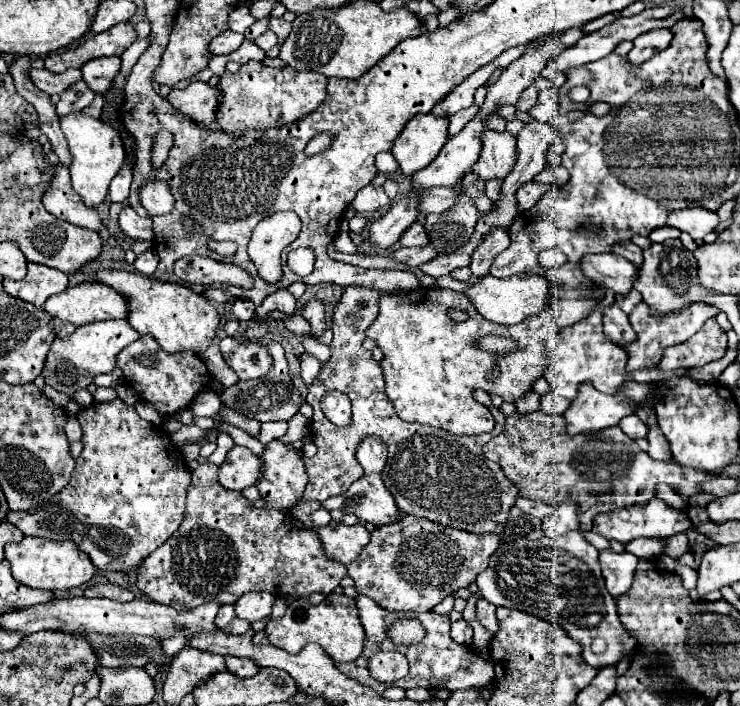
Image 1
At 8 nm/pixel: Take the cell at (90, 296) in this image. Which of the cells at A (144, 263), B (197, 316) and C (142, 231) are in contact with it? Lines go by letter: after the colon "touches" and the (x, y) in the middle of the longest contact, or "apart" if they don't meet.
A: apart
B: touches (117, 291)
C: apart

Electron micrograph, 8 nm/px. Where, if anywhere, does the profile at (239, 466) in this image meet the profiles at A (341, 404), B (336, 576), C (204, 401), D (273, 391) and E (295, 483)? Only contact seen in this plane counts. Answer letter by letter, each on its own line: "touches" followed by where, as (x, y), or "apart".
A: apart
B: touches (222, 484)
C: apart
D: apart
E: touches (259, 471)

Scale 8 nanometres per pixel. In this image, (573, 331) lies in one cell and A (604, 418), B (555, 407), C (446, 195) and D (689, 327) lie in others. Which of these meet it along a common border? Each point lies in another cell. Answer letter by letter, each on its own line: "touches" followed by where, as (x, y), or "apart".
A: touches (594, 387)
B: touches (561, 395)
C: apart
D: touches (627, 360)

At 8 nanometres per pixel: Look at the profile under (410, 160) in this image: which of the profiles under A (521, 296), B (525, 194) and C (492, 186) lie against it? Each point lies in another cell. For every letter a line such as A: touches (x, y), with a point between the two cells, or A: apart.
A: apart
B: apart
C: apart

